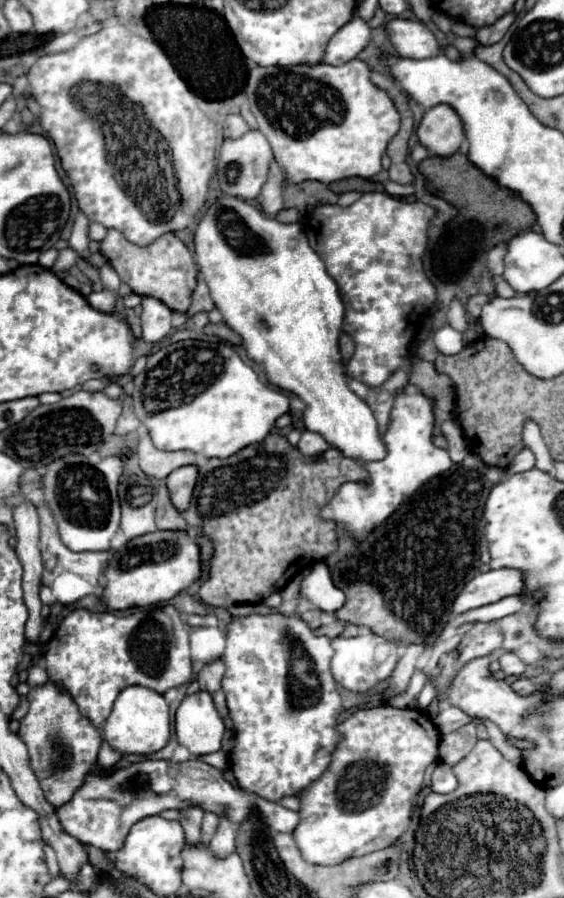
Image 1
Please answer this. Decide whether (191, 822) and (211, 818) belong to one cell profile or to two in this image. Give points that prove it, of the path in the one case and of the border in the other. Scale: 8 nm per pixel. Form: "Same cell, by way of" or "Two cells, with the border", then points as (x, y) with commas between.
Two cells, with the border (202, 842), (200, 832), (202, 829), (202, 820), (204, 817), (204, 812)

